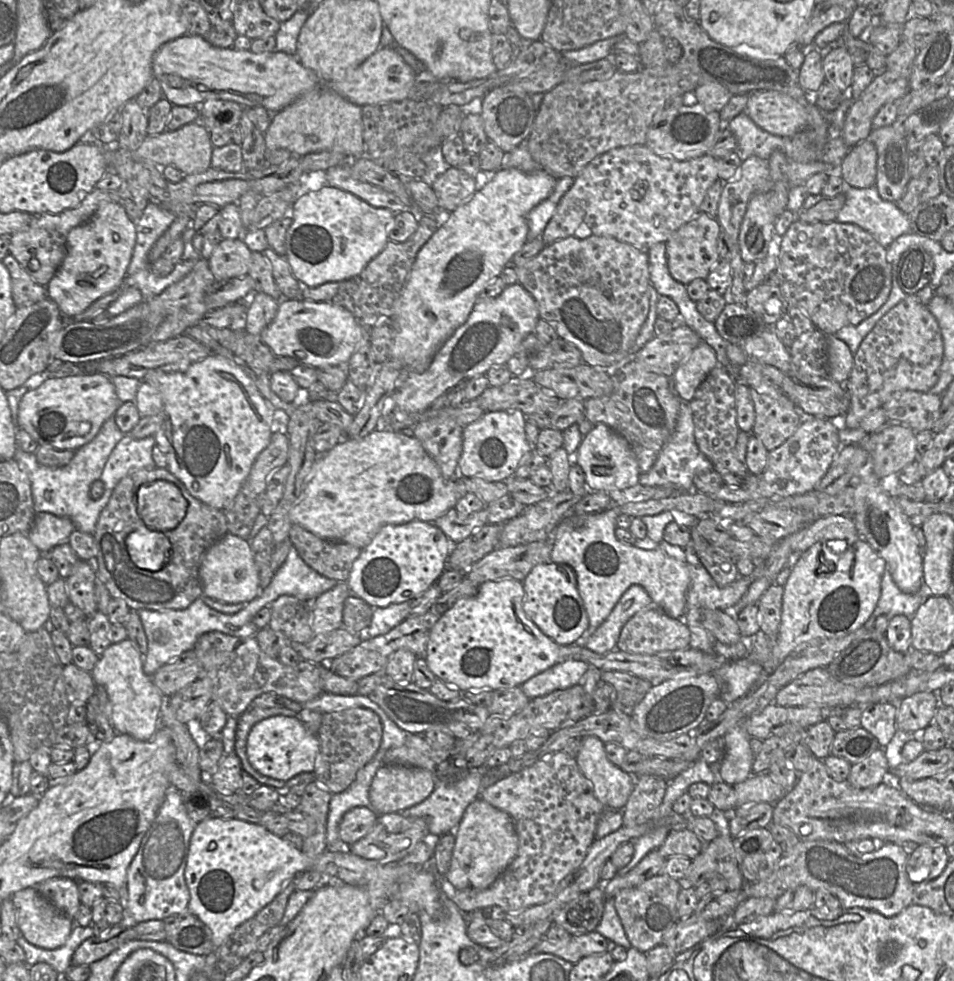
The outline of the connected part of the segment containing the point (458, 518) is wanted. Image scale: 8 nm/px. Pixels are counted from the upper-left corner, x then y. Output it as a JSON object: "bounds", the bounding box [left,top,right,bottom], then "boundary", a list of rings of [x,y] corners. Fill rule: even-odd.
{"bounds":[433,508,487,544],"boundary":[[[451,508],[433,524],[449,538],[451,544],[456,544],[487,524],[487,511],[483,508],[469,515],[463,515]]]}

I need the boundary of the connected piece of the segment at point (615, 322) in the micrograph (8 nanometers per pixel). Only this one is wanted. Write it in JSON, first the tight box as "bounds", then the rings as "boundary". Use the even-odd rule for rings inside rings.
{"bounds":[514,235,649,369],"boundary":[[[590,235],[579,239],[568,236],[545,246],[535,257],[515,266],[514,270],[518,283],[535,299],[540,318],[549,322],[561,339],[580,350],[584,363],[611,369],[630,354],[649,311],[647,250],[639,250],[612,237]]]}

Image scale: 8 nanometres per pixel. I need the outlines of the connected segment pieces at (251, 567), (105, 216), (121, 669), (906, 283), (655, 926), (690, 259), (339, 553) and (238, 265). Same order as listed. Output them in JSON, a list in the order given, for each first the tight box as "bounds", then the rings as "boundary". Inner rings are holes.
[{"bounds":[199,534,259,604],"boundary":[[[225,534],[204,553],[199,576],[202,594],[227,604],[249,603],[259,592],[259,569],[255,564],[250,542],[233,534]]]},{"bounds":[46,202,135,319],"boundary":[[[101,202],[88,221],[69,231],[66,239],[65,257],[46,286],[48,297],[58,305],[66,319],[75,317],[85,311],[94,301],[124,287],[124,278],[131,261],[135,242],[135,224],[127,216],[124,207],[117,202]]]},{"bounds":[91,640,162,741],"boundary":[[[129,640],[111,644],[91,671],[97,687],[105,689],[108,702],[106,715],[116,733],[127,734],[139,741],[149,740],[160,727],[162,693],[154,685],[151,676],[143,670],[143,655]]]},{"bounds":[897,247,933,295],"boundary":[[[912,247],[899,259],[897,282],[907,295],[913,295],[929,285],[933,270],[932,257],[923,248]]]},{"bounds":[613,874,681,953],"boundary":[[[658,874],[641,885],[620,890],[613,898],[624,931],[633,948],[646,953],[661,945],[664,936],[679,922],[677,910],[681,884],[666,874]]]},{"bounds":[665,211,721,285],"boundary":[[[699,211],[689,222],[676,230],[665,242],[667,266],[671,276],[687,285],[695,279],[706,279],[711,269],[720,260],[717,238],[721,227],[716,217]]]},{"bounds":[288,524,361,581],"boundary":[[[292,524],[288,539],[310,568],[336,581],[348,579],[361,552],[354,545],[320,538],[298,524]]]},{"bounds":[208,239,251,281],"boundary":[[[222,239],[208,258],[216,281],[229,280],[248,274],[251,251],[242,239]]]}]

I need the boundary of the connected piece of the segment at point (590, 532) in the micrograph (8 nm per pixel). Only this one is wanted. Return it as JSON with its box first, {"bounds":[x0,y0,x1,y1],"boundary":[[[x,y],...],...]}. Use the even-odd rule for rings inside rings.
{"bounds":[550,497,690,634],"boundary":[[[675,497],[631,502],[595,513],[571,512],[556,526],[550,561],[567,564],[574,570],[577,590],[587,612],[588,634],[602,624],[631,585],[642,586],[654,606],[670,617],[678,619],[685,614],[690,584],[688,564],[669,556],[660,545],[645,550],[621,543],[614,534],[616,519],[620,515],[640,518],[657,515],[666,510],[676,510]]]}

